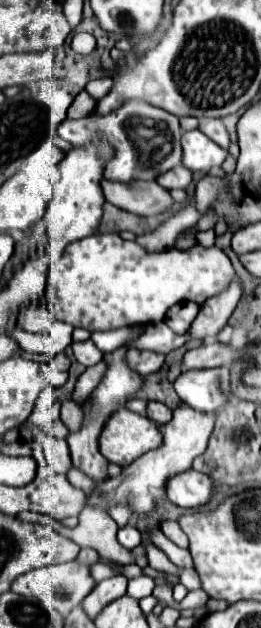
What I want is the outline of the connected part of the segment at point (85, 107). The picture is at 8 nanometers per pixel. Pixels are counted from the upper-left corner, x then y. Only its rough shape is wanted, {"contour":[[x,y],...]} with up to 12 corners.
{"contour":[[86,90],[78,94],[68,118],[88,116],[96,102]]}

